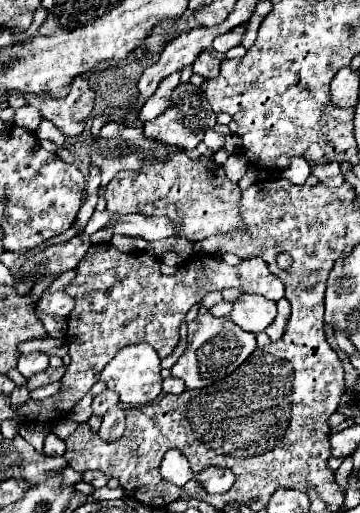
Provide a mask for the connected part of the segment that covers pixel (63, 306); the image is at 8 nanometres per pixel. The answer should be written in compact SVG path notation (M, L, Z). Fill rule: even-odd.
M59 290L59 292L53 292L53 294L45 294L41 296L41 300L37 302L37 312L43 312L43 314L67 314L71 312L75 306L73 298L67 296L65 290Z

